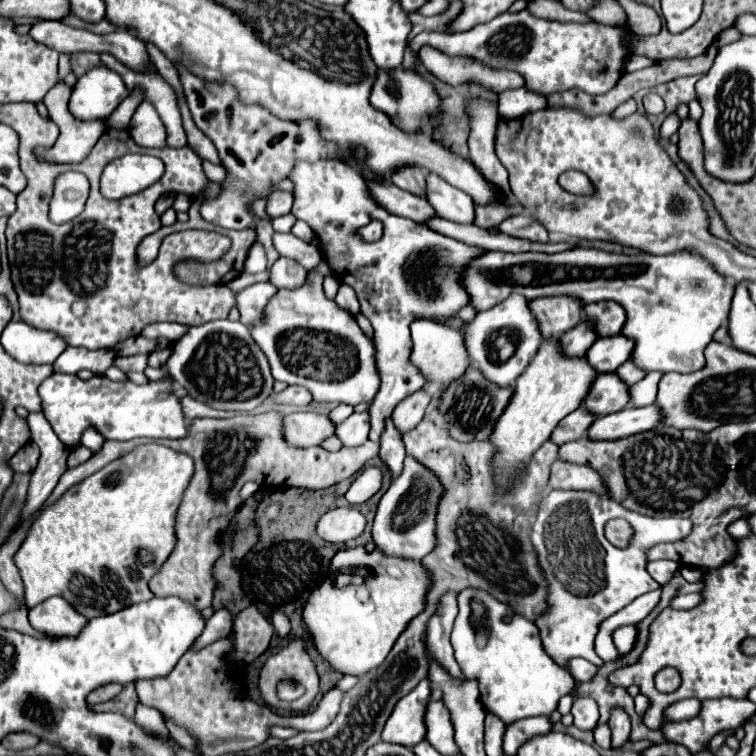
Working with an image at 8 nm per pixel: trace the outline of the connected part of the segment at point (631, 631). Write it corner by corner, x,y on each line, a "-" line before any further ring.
626,625
626,627
618,627
614,633
612,633
612,639
614,639
614,645
620,653
628,653
634,645
634,639
636,639
636,627
634,625

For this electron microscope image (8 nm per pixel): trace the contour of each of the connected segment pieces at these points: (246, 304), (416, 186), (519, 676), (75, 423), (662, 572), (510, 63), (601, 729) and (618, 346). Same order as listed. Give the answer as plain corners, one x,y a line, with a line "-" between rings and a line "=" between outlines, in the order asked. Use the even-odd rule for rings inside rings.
254,283
236,293
236,309
240,311
240,323
248,327
254,325
262,317
262,309
274,293
276,287
270,283
=
404,167
390,175
394,185
398,185
408,193
416,193
416,197
424,197
424,177
426,177
426,171
418,167
=
462,589
458,593
458,607
460,613
454,623
452,631
452,647
456,653
456,661
466,677
476,677
480,681
480,701
486,711
496,713
506,725
534,715
550,715
556,707
560,697
570,695
576,681
574,677
556,665
544,651
542,641
536,625
528,621
526,617
520,617
510,605
504,605
502,601
496,601
490,593
484,593
482,589
-
472,603
480,603
484,607
482,613
472,611
=
54,373
42,381
38,389
42,397
42,413
50,421
52,429
60,437
60,441
68,447
80,445
80,435
90,425
96,427
106,439
134,439
134,437
150,437
150,439
182,439
188,435
182,407
178,397
172,393
170,379
150,381
148,385
134,385
130,381
116,383
104,375
94,375
88,381
78,379
76,375
=
660,559
660,561
648,561
646,563
646,569
648,573
660,583
664,585
676,571
678,571
678,563
676,561
668,561
668,559
=
526,9
520,13
502,13
496,19
476,25
470,31
464,33
440,33
440,31
422,31
418,33
414,39
410,39
410,49
416,55
424,45
432,45
434,49
442,51
448,57
470,57
476,59
484,65
488,65
490,69
508,69
508,71
516,71
524,77
524,87
530,89
532,93
538,95
552,95
552,93
560,93
560,91
568,91
572,87
578,87
586,93
594,93
600,89
600,93
606,93
608,89
614,87
614,83
620,79
622,75
622,67
624,67
624,57
628,53
626,47
626,25
620,27
608,27
608,25
600,25
600,23
558,23
558,21
546,21
546,19
538,19
534,15
530,15
=
598,725
598,727
594,729
594,739
596,739
596,743
598,743
602,749
610,749
612,741
610,741
610,729
608,729
608,725
=
624,335
604,337
588,349
586,361
590,363
590,367
596,373
612,373
612,371
616,371
616,367
620,367
624,361
628,361
632,347
634,347
632,341
626,339

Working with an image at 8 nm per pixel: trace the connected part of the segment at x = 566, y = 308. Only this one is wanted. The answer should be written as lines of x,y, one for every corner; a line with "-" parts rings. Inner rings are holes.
540,297
528,303
540,325
542,339
560,337
582,321
582,303
572,297

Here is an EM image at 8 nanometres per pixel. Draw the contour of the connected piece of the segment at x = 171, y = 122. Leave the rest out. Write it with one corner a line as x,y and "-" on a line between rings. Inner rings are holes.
102,53
100,59
108,69
120,73
122,81
126,81
126,85
128,85
128,91
134,91
138,87
144,91
144,99
152,101
152,105
156,107
156,111
166,127
166,145
168,147
184,147
186,133
182,129
182,117
178,111
178,103
176,103
176,95
174,95
172,87
160,75
130,71
128,67
118,63
108,53

